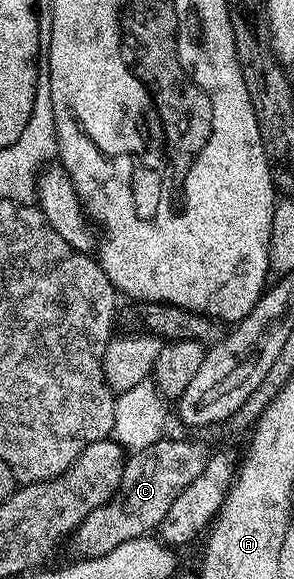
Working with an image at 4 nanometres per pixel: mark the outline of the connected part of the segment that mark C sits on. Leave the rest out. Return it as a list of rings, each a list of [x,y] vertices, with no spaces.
[[[171,438],[154,442],[154,446],[146,446],[146,450],[141,452],[131,453],[124,461],[120,491],[107,504],[86,514],[86,518],[72,533],[70,545],[72,544],[73,550],[77,552],[75,555],[85,560],[93,560],[110,554],[110,550],[122,546],[122,542],[130,542],[139,536],[155,533],[159,529],[162,518],[166,518],[166,510],[170,510],[174,498],[178,498],[178,494],[182,494],[182,490],[186,490],[186,486],[190,486],[194,478],[198,478],[198,474],[202,474],[202,466],[206,466],[209,455],[209,449],[204,449],[196,440],[171,440]]]

